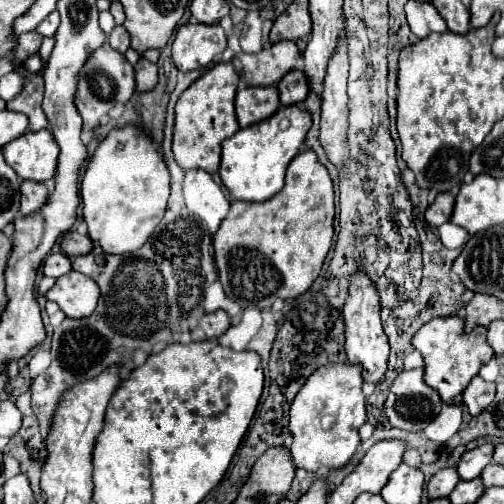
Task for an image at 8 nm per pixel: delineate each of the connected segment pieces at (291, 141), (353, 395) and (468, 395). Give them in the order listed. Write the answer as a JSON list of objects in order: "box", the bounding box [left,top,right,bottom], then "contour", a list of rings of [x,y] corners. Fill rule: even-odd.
[{"box":[220,105,312,201],"contour":[[[302,105],[282,107],[274,117],[260,121],[258,125],[236,131],[230,139],[222,143],[222,163],[220,163],[220,179],[228,189],[232,199],[238,201],[266,201],[282,191],[284,175],[288,163],[298,155],[300,145],[312,125],[310,113]]]},{"box":[288,363,366,473],"contour":[[[326,363],[326,365],[318,367],[306,379],[306,383],[296,393],[296,397],[290,405],[288,429],[290,429],[290,435],[294,437],[292,447],[290,447],[294,465],[302,467],[306,471],[312,471],[312,473],[316,473],[322,467],[328,467],[328,469],[344,467],[360,443],[358,429],[364,425],[364,421],[366,421],[366,399],[362,393],[362,367],[352,365],[352,363]]]},{"box":[462,375,496,415],"contour":[[[476,375],[462,393],[464,405],[468,407],[470,415],[482,413],[494,401],[494,393],[496,393],[496,385],[488,383],[480,375]]]}]

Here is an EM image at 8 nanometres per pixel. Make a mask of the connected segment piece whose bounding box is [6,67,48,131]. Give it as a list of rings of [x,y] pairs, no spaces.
[[[18,67],[16,71],[26,77],[26,89],[22,89],[22,93],[14,101],[8,101],[6,109],[16,111],[16,113],[24,113],[28,117],[28,121],[30,121],[30,125],[28,125],[30,131],[46,129],[48,119],[46,119],[46,115],[42,111],[42,97],[44,97],[42,77],[26,73],[22,67]]]

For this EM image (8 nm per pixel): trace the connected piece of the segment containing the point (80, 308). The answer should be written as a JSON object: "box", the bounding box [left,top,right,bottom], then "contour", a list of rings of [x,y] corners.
{"box":[46,271,100,319],"contour":[[[70,271],[56,281],[56,285],[46,293],[46,297],[50,301],[56,301],[66,313],[66,317],[82,319],[96,309],[100,289],[90,277],[78,271]]]}

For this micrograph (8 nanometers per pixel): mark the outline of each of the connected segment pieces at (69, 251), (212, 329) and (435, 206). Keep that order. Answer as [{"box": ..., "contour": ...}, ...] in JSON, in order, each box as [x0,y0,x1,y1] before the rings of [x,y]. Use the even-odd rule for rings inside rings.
[{"box":[60,231,92,257],"contour":[[[68,231],[68,233],[62,237],[60,247],[66,251],[66,255],[76,257],[76,255],[82,255],[82,253],[90,253],[92,241],[90,241],[88,235],[80,235],[78,231]]]},{"box":[192,309,230,341],"contour":[[[218,309],[214,313],[206,313],[196,329],[192,329],[192,339],[194,341],[204,341],[204,339],[218,339],[226,329],[230,327],[230,317],[226,315],[226,311]]]},{"box":[426,191,454,227],"contour":[[[450,191],[438,193],[434,203],[428,205],[428,209],[426,209],[426,221],[434,227],[440,227],[442,223],[450,221],[452,211],[454,211],[454,195]]]}]

